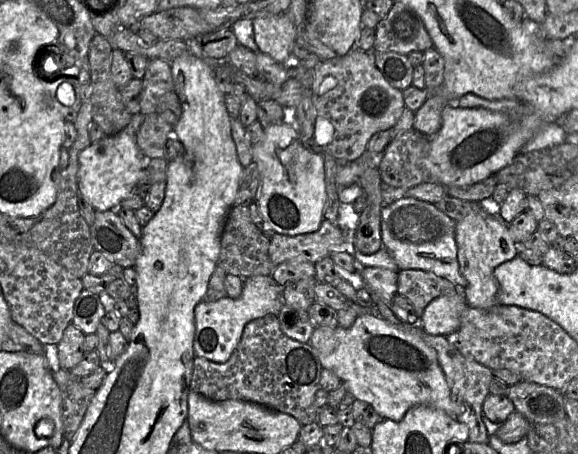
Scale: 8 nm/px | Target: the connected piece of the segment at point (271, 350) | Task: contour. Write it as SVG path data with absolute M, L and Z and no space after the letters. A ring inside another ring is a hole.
M271 313L247 323L241 340L228 361L215 363L195 356L189 389L211 401L241 400L253 402L289 414L304 426L317 421L321 408L315 407L314 400L317 391L321 389L320 378L323 369L312 346L309 343L299 342L286 336L280 328L277 314Z

